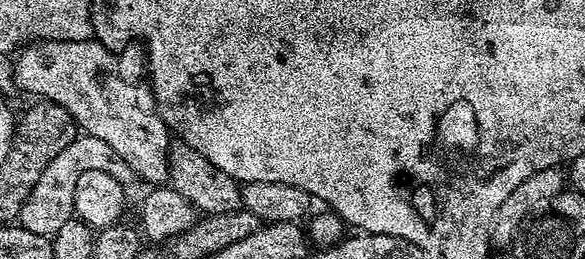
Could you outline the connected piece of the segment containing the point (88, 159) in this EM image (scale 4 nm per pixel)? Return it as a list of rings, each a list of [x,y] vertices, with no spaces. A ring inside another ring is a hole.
[[[78,136],[71,144],[67,144],[67,148],[63,148],[63,152],[59,152],[59,156],[55,156],[55,160],[51,160],[51,164],[47,164],[47,168],[43,168],[43,176],[39,176],[39,184],[35,184],[35,188],[31,188],[31,196],[27,196],[27,204],[23,204],[19,225],[31,232],[39,232],[46,236],[57,234],[59,228],[63,228],[63,224],[67,224],[67,220],[75,217],[73,213],[75,184],[79,180],[79,176],[83,176],[83,172],[92,170],[111,172],[111,176],[115,176],[115,180],[126,184],[132,183],[131,180],[134,181],[135,178],[127,160],[123,160],[123,156],[119,156],[119,152],[115,152],[115,148],[103,144],[103,140],[98,138]]]

